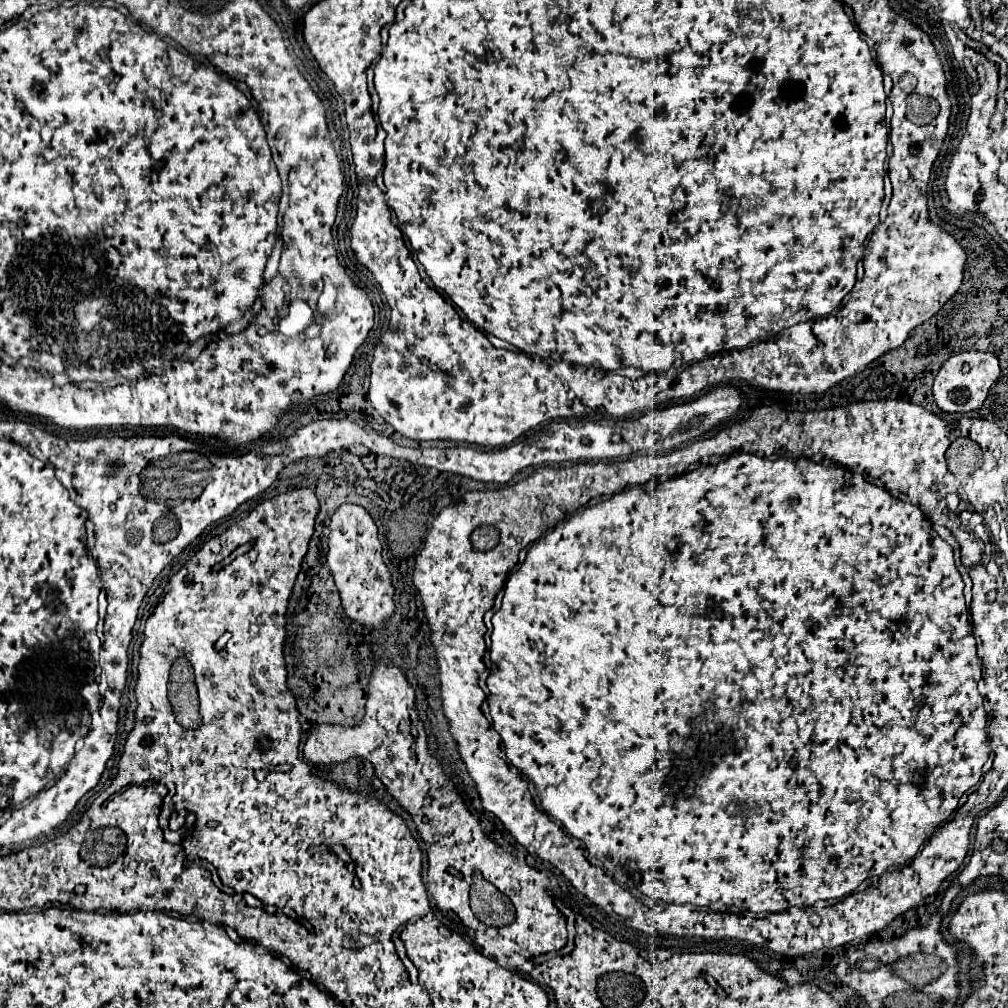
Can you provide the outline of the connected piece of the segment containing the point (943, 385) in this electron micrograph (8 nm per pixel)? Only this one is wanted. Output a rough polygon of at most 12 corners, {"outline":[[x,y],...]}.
{"outline":[[993,353],[953,355],[937,373],[943,413],[979,409],[1001,369]]}

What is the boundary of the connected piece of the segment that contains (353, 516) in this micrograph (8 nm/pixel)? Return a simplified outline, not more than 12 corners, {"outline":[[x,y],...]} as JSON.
{"outline":[[363,507],[331,517],[327,565],[345,615],[383,631],[395,613],[377,525]]}

